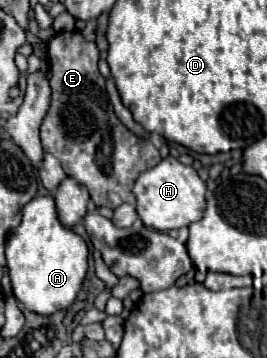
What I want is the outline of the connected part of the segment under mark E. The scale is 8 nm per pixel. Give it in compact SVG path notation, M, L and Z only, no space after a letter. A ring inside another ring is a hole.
M79 31L57 33L49 41L49 57L51 107L41 121L45 153L59 159L65 177L83 185L97 207L117 209L123 203L135 205L133 179L161 161L159 151L149 141L141 143L115 115L105 91L105 79L97 69L99 49L95 43L83 41Z

